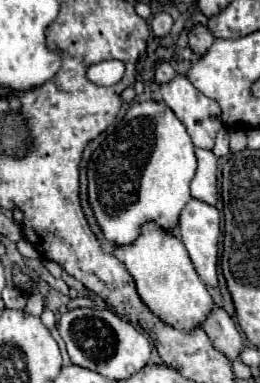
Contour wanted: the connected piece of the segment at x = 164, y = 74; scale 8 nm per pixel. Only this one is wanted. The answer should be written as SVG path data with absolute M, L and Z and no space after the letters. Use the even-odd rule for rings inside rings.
M162 63L158 69L156 69L156 81L162 85L162 83L170 83L174 79L176 71L172 69L172 65L168 63Z

